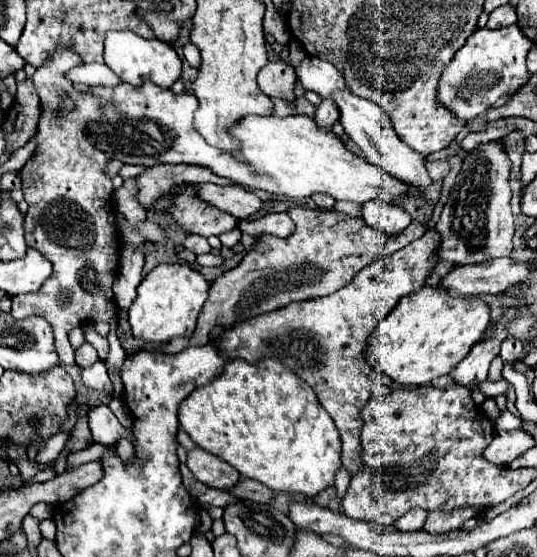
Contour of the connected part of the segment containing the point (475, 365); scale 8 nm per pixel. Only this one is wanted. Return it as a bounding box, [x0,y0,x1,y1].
[451,306,519,404]

